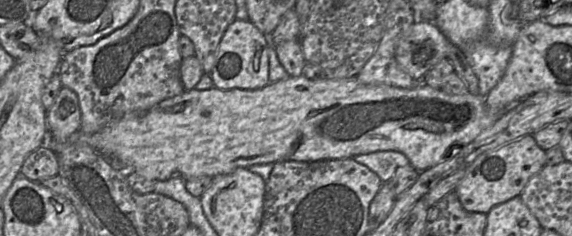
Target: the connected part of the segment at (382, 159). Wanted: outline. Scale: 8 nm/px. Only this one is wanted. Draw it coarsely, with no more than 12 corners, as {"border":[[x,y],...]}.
{"border":[[378,151],[353,159],[373,171],[383,183],[410,164],[397,151]]}

